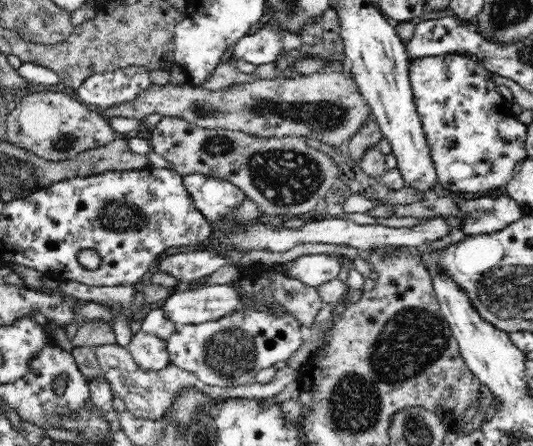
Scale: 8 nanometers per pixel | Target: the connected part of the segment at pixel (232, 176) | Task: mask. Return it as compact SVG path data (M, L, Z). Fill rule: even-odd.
M179 117L162 118L161 121L159 121L159 123L152 129L148 136L149 141L151 142L152 151L158 153L161 155L161 157L164 157L167 159L167 161L171 162L171 168L177 173L181 174L182 176L192 173L201 173L212 178L227 180L233 185L236 185L239 189L241 189L241 191L244 191L247 198L253 200L255 204L259 205L263 215L288 215L289 217L293 217L305 215L305 213L313 211L317 203L319 203L319 199L325 198L325 193L327 193L327 191L333 187L333 183L337 181L337 178L339 178L340 175L339 168L337 167L337 164L331 160L331 157L325 154L325 152L319 151L317 148L313 148L313 146L309 146L305 138L293 136L282 138L263 138L261 136L252 136L239 130L233 131L226 130L225 128L202 128L189 121L186 121L185 119L180 119Z

